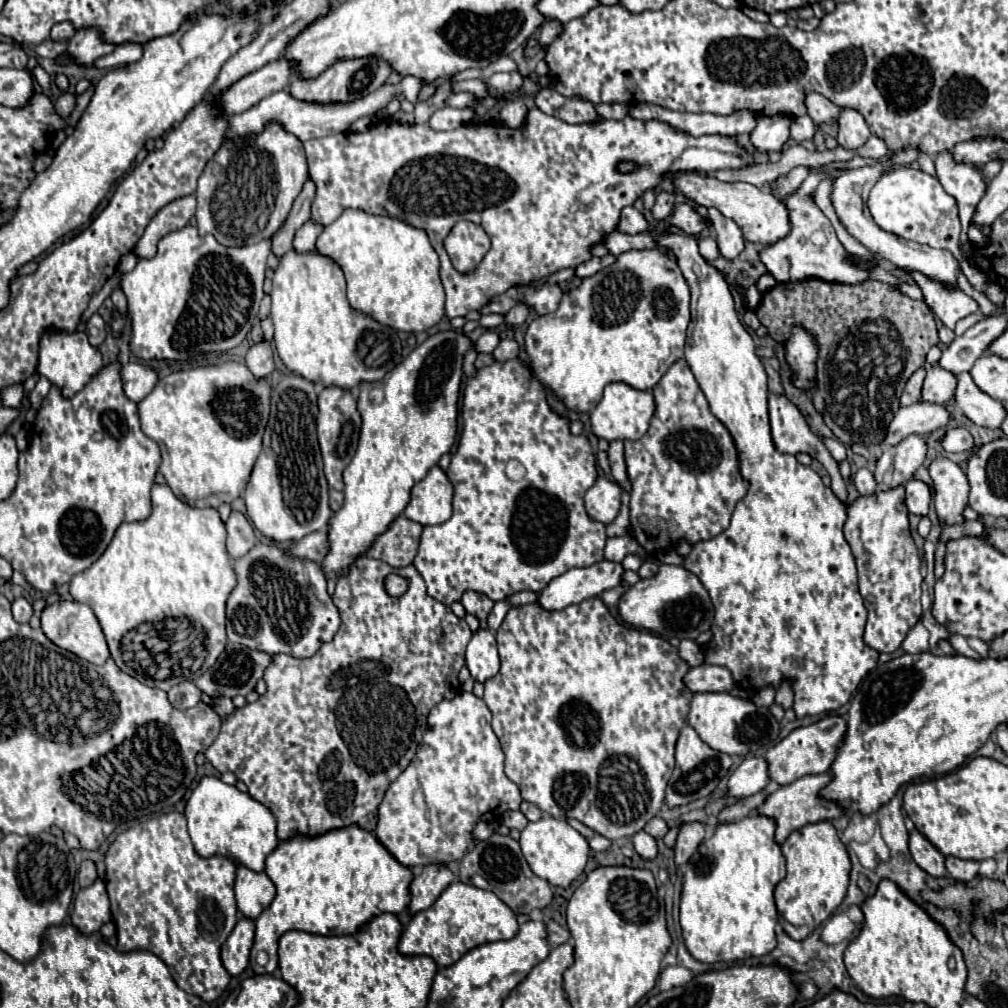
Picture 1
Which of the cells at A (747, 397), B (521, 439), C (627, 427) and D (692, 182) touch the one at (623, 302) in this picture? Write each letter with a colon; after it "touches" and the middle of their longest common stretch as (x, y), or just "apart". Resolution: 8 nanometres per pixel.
A: touches (689, 306)
B: touches (535, 377)
C: touches (623, 383)
D: apart

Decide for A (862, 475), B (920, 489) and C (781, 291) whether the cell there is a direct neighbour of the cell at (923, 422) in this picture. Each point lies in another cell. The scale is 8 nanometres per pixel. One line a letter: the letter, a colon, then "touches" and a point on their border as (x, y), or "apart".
A: apart
B: apart
C: touches (888, 425)

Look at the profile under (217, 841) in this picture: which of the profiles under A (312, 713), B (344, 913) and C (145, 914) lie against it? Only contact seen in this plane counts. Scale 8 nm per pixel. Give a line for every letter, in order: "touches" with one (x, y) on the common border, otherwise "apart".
A: touches (269, 811)
B: touches (268, 855)
C: touches (195, 850)

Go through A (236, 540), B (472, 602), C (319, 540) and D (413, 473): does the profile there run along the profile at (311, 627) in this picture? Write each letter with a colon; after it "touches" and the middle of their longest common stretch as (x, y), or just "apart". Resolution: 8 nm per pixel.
A: touches (246, 552)
B: apart
C: touches (299, 558)
D: touches (321, 572)

